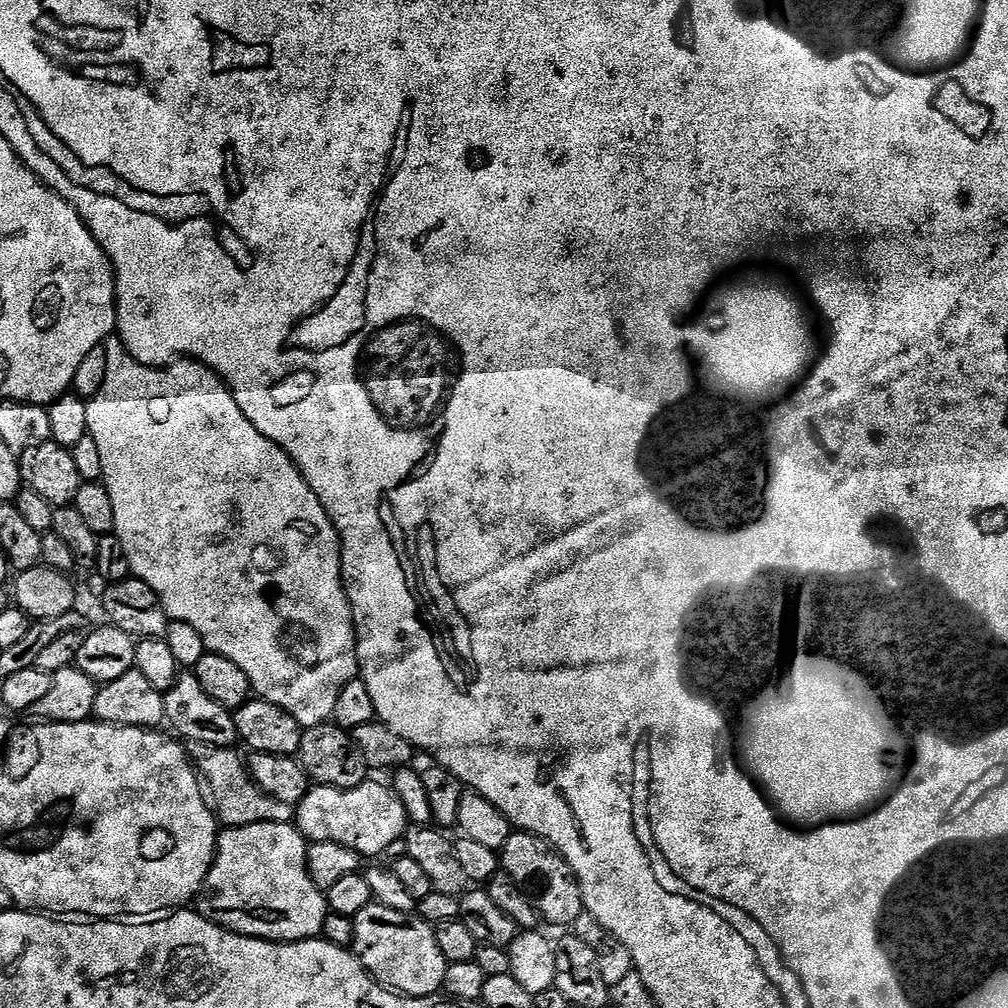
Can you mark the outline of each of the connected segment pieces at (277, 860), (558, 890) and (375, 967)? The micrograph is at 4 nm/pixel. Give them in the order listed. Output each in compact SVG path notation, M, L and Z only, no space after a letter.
M262 822L250 826L224 828L217 835L216 857L212 859L212 869L200 889L200 915L230 932L236 932L240 936L254 936L258 940L295 944L297 940L319 937L324 931L324 923L329 914L328 898L314 884L314 878L310 878L310 870L306 866L308 845L309 841L304 839L295 823Z
M513 831L506 846L500 852L500 863L503 872L510 874L510 878L514 878L517 884L521 884L523 879L528 878L529 880L538 880L540 886L549 889L548 896L535 904L541 917L547 923L549 920L552 924L572 926L575 925L576 919L585 912L580 883L564 860L564 855L549 840L541 840L539 836L533 836L531 832Z
M373 902L354 918L354 942L351 951L360 961L360 965L377 982L383 984L385 988L391 988L393 992L399 992L402 996L432 998L435 997L436 991L439 993L443 989L449 963L442 954L441 948L438 947L435 927L418 914L390 910L390 906L382 906Z

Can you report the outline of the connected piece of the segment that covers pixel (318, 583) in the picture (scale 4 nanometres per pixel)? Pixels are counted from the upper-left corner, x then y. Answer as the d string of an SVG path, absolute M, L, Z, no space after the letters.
M116 334L108 337L106 347L108 349L106 354L106 382L102 382L102 390L98 390L96 397L88 400L86 422L88 423L88 434L94 438L95 445L98 446L99 457L102 458L102 482L110 494L110 502L114 502L114 526L116 527L114 534L122 542L122 547L126 550L126 558L130 558L132 576L137 580L146 582L146 586L150 586L150 590L154 590L154 594L158 594L169 621L177 620L178 622L187 622L189 626L194 626L194 630L198 630L198 634L202 634L202 642L207 651L217 652L222 658L230 658L230 662L235 662L246 673L246 678L250 678L250 686L259 699L274 702L274 706L282 706L282 710L286 710L291 714L303 729L313 728L331 721L332 711L338 702L338 694L342 694L342 686L346 686L346 682L357 679L360 671L360 659L356 657L356 627L352 621L352 607L344 589L344 571L340 565L340 536L336 533L336 526L328 517L328 512L322 506L322 502L318 502L314 490L310 490L306 478L298 470L296 463L273 440L266 438L266 434L259 432L254 426L254 422L250 422L250 418L246 418L246 414L242 414L238 402L232 397L231 388L212 369L191 358L181 359L179 362L163 368L151 368L145 364L139 364L126 350L126 346L120 340L119 335Z

